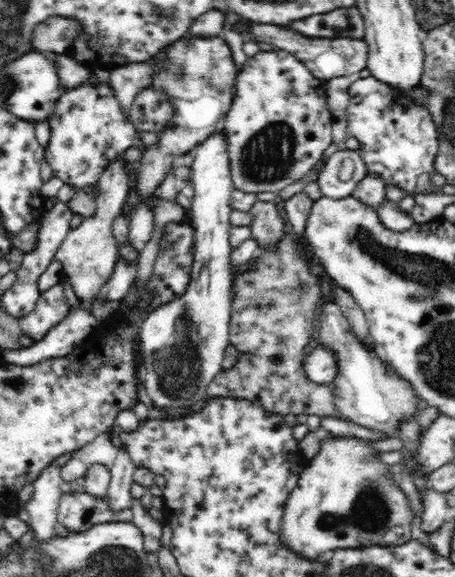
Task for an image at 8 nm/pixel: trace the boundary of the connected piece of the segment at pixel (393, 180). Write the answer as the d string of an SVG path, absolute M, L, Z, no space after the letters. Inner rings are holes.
M371 75L367 78L359 78L349 88L349 106L346 110L346 124L349 135L354 136L360 143L358 153L361 155L367 176L357 182L352 197L362 202L363 205L377 209L386 198L386 186L397 186L408 194L433 194L438 187L431 183L431 177L435 173L435 157L439 148L439 137L436 124L433 122L431 113L426 107L428 92L422 84L409 90L398 90L383 84ZM397 99L407 99L409 108L398 108L394 102Z

